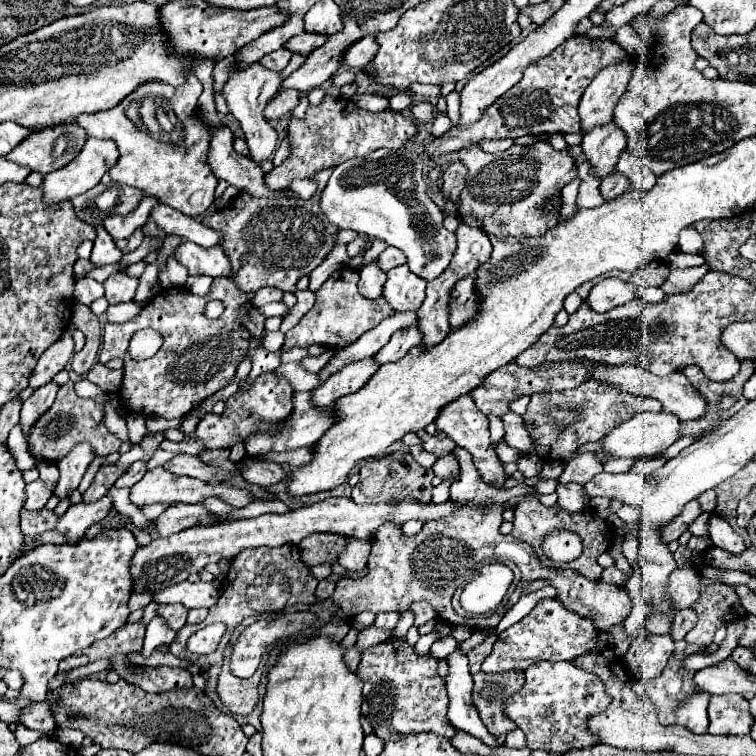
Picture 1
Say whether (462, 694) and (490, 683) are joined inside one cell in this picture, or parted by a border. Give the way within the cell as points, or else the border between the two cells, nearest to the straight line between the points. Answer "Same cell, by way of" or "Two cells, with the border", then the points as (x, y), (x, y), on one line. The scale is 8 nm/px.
Two cells, with the border (467, 654), (467, 657), (469, 657), (469, 669), (474, 681), (474, 706), (478, 709), (480, 718), (485, 722), (490, 734), (497, 737)

